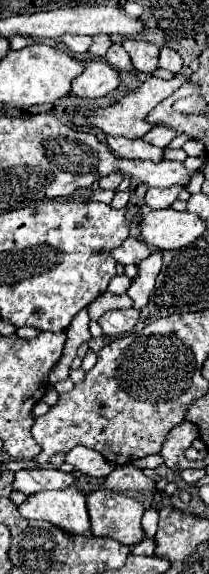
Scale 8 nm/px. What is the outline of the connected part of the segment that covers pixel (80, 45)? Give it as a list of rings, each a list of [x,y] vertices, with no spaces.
[[[65,34],[61,38],[61,42],[73,52],[73,54],[87,54],[91,44],[93,44],[93,38],[91,36],[73,36],[73,34]]]

